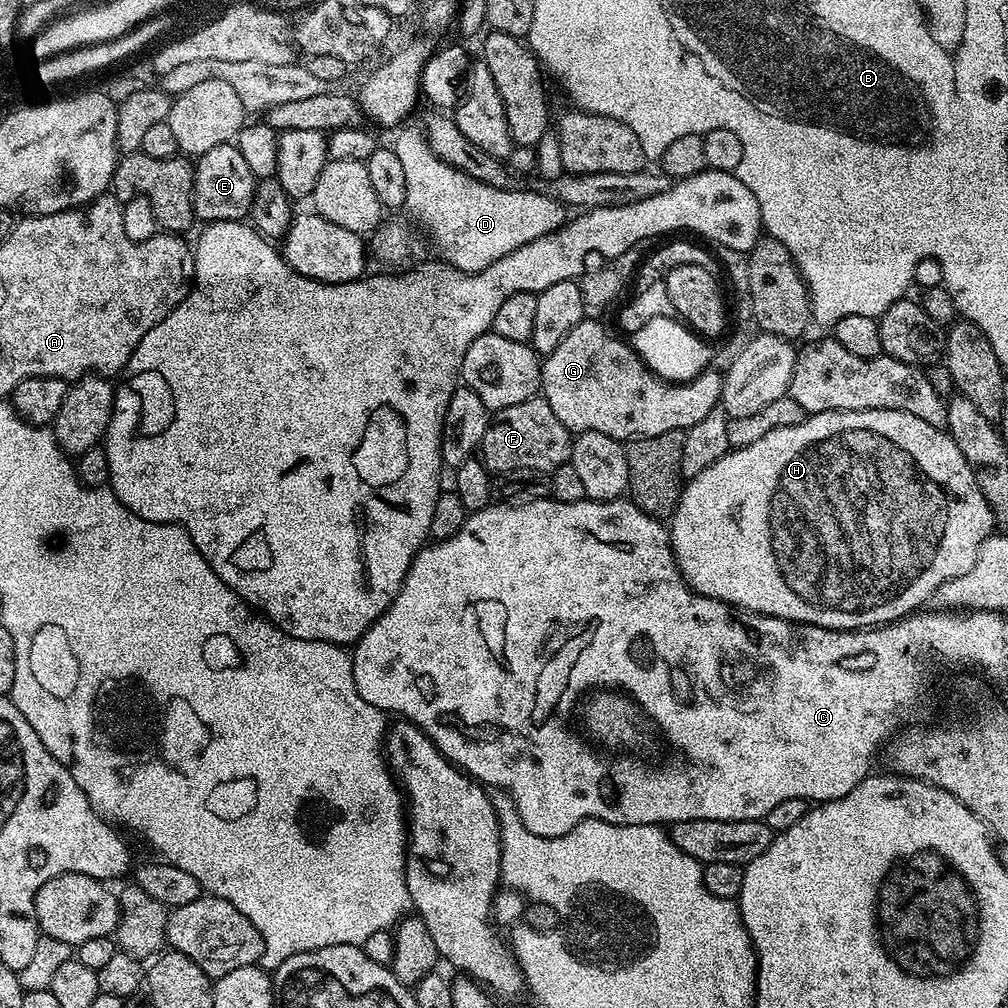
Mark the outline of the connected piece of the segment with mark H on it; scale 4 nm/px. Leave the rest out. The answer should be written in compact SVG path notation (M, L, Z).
M883 408L882 410L862 410L861 412L813 412L805 415L804 420L798 422L798 426L782 426L778 430L770 430L770 434L758 438L758 442L753 442L750 446L732 448L722 458L718 458L718 462L714 462L714 466L708 466L706 470L702 470L702 474L698 474L693 480L689 480L683 485L680 499L676 501L676 511L670 517L670 535L672 537L672 552L676 555L676 564L680 567L680 573L684 575L684 581L698 594L733 604L736 608L746 612L760 612L763 616L792 620L795 624L813 624L829 630L863 630L904 619L905 616L915 613L917 609L924 606L919 606L919 604L924 604L927 600L929 603L935 597L938 586L942 586L942 582L950 582L950 578L958 578L962 574L966 574L966 570L970 570L970 566L974 566L974 562L978 562L978 550L982 546L982 542L986 542L986 538L993 535L995 528L992 527L997 527L997 524L998 521L992 514L992 508L986 502L986 498L978 486L974 470L968 465L966 458L962 458L962 450L958 450L958 446L947 431L930 426L930 422L922 422L922 418L914 418L914 414Z

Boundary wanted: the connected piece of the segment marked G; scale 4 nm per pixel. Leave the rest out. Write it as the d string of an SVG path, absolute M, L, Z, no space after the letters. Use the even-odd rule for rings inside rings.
M585 318L581 324L574 326L562 343L548 356L543 357L540 366L540 386L550 410L554 410L558 422L566 426L569 432L579 434L597 431L609 435L621 442L631 442L641 436L657 436L670 430L686 430L694 422L706 418L710 410L720 404L720 395L724 389L721 373L711 370L701 372L690 382L673 383L664 380L652 372L641 360L635 349L619 340L619 335L611 336L596 318Z

